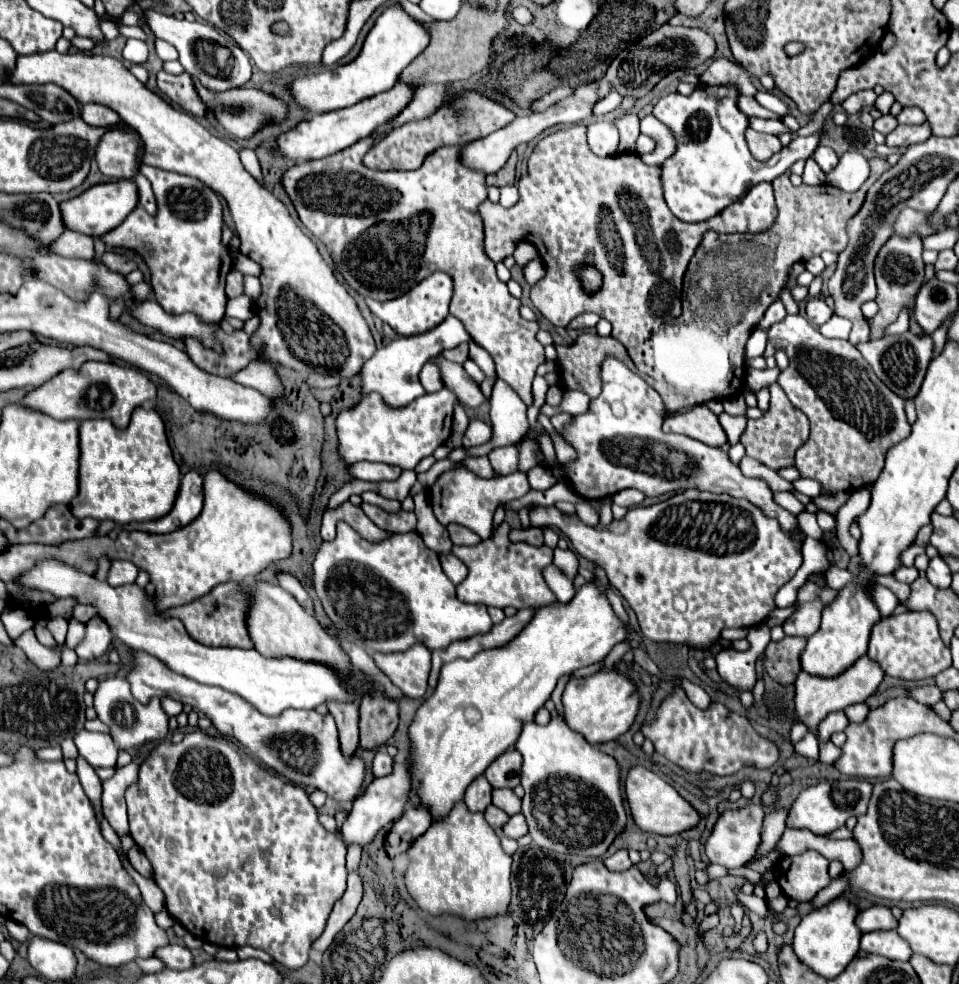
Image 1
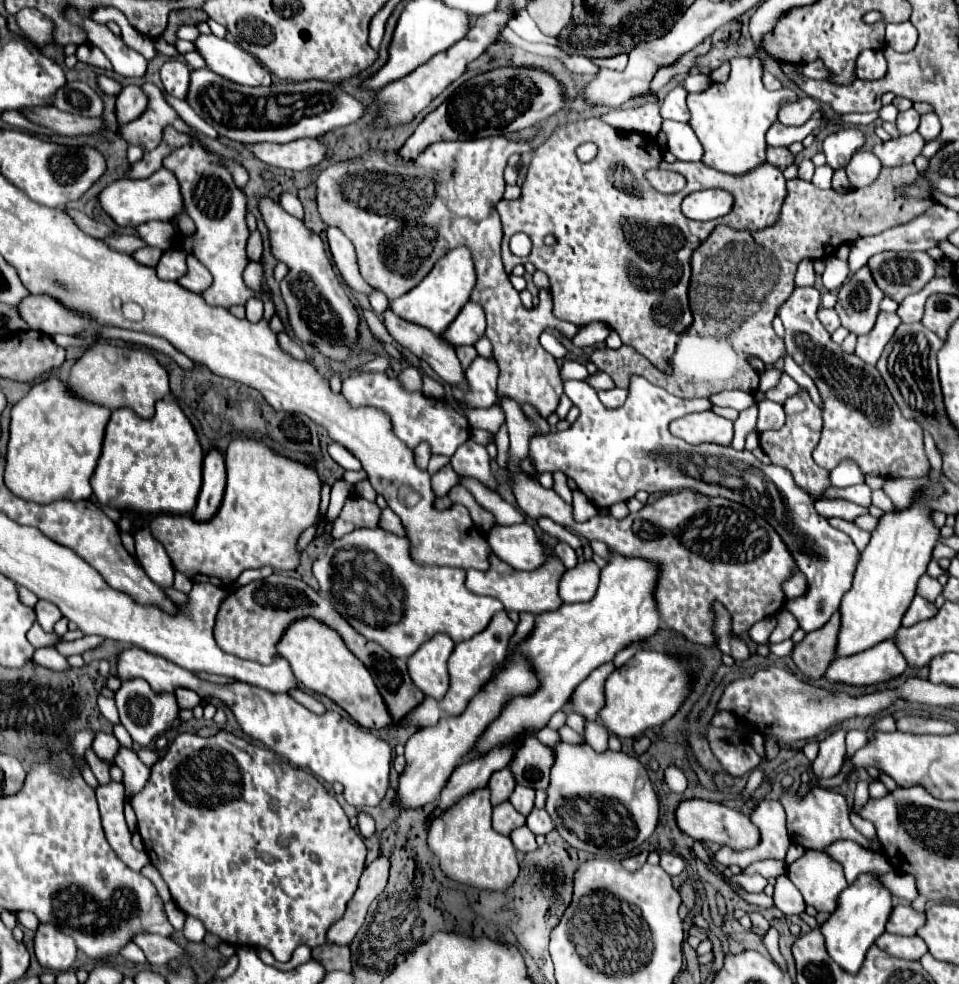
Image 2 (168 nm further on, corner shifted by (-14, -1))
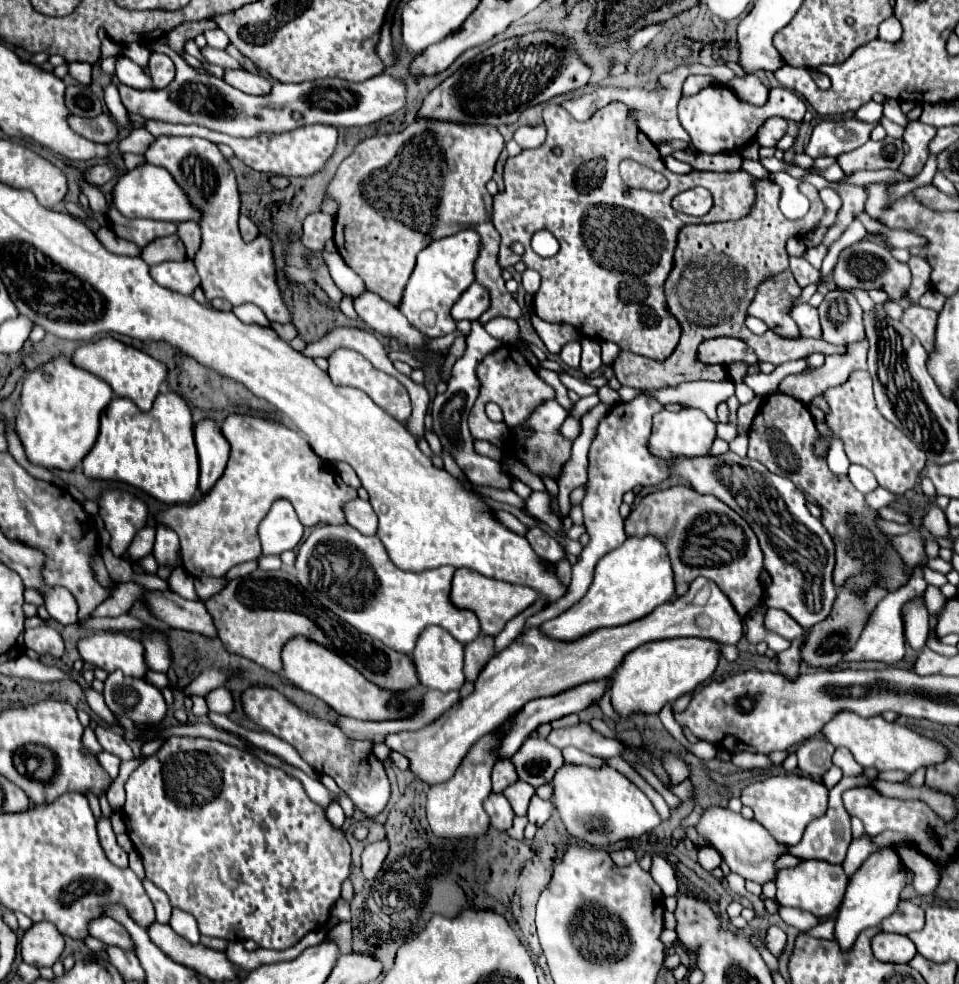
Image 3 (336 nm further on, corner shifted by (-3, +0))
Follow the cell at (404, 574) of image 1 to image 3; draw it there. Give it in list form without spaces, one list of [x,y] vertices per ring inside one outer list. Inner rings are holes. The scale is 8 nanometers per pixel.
[[[325,524],[315,528],[299,546],[295,576],[325,608],[335,612],[359,632],[383,640],[397,652],[411,654],[419,634],[427,626],[441,626],[461,644],[469,644],[479,634],[479,622],[473,612],[453,608],[447,592],[451,590],[451,566],[439,566],[423,572],[403,572],[391,564],[377,536],[363,536],[349,524]]]

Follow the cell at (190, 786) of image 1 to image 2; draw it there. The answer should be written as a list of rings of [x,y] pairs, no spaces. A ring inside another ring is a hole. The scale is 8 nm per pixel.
[[[220,731],[212,737],[196,737],[194,733],[180,733],[172,745],[168,747],[166,755],[152,765],[152,775],[146,787],[132,799],[132,807],[138,817],[138,831],[142,835],[146,853],[152,861],[152,865],[158,869],[166,885],[170,887],[172,901],[190,917],[196,917],[204,923],[208,933],[214,933],[222,937],[224,943],[230,943],[234,947],[238,945],[250,945],[250,947],[264,947],[268,949],[278,961],[288,961],[292,951],[300,945],[308,945],[310,949],[316,949],[326,943],[326,931],[342,919],[348,901],[356,893],[358,879],[364,869],[366,861],[366,847],[364,841],[356,835],[352,825],[348,823],[346,813],[330,795],[322,783],[308,771],[296,769],[290,763],[278,759],[270,749],[256,747],[252,743],[246,743],[244,739],[236,737],[234,733]]]

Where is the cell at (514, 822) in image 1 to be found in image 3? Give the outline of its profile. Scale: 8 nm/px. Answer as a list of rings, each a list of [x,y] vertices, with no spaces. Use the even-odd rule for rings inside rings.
[[[533,796],[533,798],[531,798],[531,804],[529,804],[527,818],[529,818],[529,822],[533,822],[535,826],[543,826],[543,824],[549,820],[553,808],[555,808],[555,806],[553,806],[551,800],[543,800],[543,798],[539,798],[539,796]]]

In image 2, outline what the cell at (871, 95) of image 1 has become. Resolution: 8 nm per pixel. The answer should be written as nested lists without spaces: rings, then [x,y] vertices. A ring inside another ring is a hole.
[[[822,117],[819,120],[810,119],[798,127],[788,127],[788,125],[782,125],[780,121],[776,121],[776,123],[772,123],[772,127],[766,133],[766,143],[774,145],[774,147],[790,147],[794,141],[802,141],[808,133],[820,128],[825,122],[825,118]]]

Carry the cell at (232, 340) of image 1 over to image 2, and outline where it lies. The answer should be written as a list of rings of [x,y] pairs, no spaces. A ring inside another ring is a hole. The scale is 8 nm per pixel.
[[[278,333],[278,345],[280,345],[280,349],[282,349],[284,353],[292,355],[294,359],[300,359],[300,361],[304,361],[304,359],[306,359],[304,349],[302,349],[294,339],[290,339],[286,333]]]

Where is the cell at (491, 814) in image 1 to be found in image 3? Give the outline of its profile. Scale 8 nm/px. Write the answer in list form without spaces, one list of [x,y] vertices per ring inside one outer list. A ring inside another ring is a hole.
[[[491,792],[489,798],[485,800],[485,810],[491,818],[491,824],[497,828],[497,830],[509,830],[511,828],[511,822],[515,818],[513,810],[511,810],[511,804],[509,800],[503,796],[503,794],[495,794]]]

